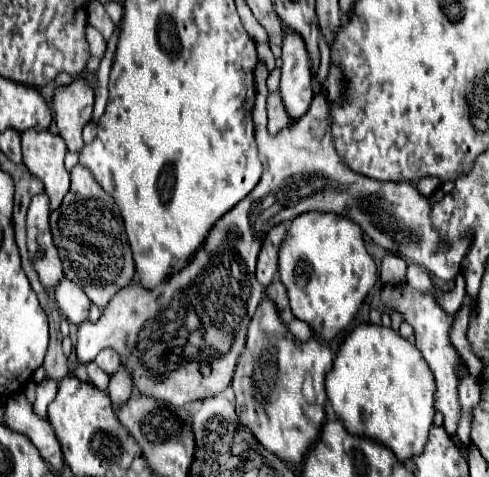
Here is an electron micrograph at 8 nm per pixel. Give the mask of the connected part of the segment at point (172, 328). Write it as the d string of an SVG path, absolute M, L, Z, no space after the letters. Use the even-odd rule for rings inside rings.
M265 63L255 71L255 89L257 89L257 101L253 107L253 121L255 121L255 141L259 151L259 161L263 165L261 179L253 193L239 201L231 211L227 211L211 229L205 243L199 247L199 251L193 255L193 259L187 263L187 267L175 275L171 275L165 283L161 283L157 289L147 291L139 283L129 285L129 289L123 289L109 301L109 305L103 309L97 323L85 321L79 325L77 333L77 345L75 355L79 363L91 363L95 357L105 349L111 347L119 353L119 357L129 365L129 371L133 373L135 387L145 393L153 395L157 399L169 401L171 405L189 405L193 401L199 401L203 397L211 397L213 393L221 393L233 377L233 369L237 363L237 357L245 345L247 327L249 321L257 309L257 305L263 299L263 285L255 279L255 265L259 255L259 239L265 239L265 233L279 223L291 221L307 211L335 211L345 217L349 217L353 223L357 223L365 235L369 235L379 247L399 253L409 261L419 263L427 271L431 271L435 277L443 281L451 281L459 275L461 259L465 257L471 239L463 237L457 243L447 243L431 225L431 201L417 191L407 181L377 181L371 177L365 177L361 173L355 173L349 169L349 165L339 157L335 151L333 139L331 139L331 115L327 101L319 91L315 91L313 103L309 111L297 119L295 125L271 135L267 131L267 79L269 71ZM201 363L211 363L211 371L207 375L199 373Z

